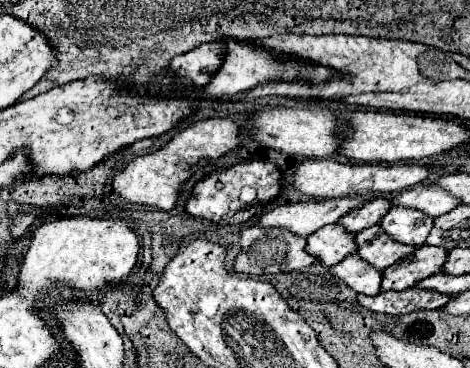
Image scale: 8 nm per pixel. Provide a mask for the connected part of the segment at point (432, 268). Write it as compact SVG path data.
M419 246L411 256L383 270L381 290L407 290L415 286L415 282L439 272L439 266L443 266L445 256L447 252L435 246Z

